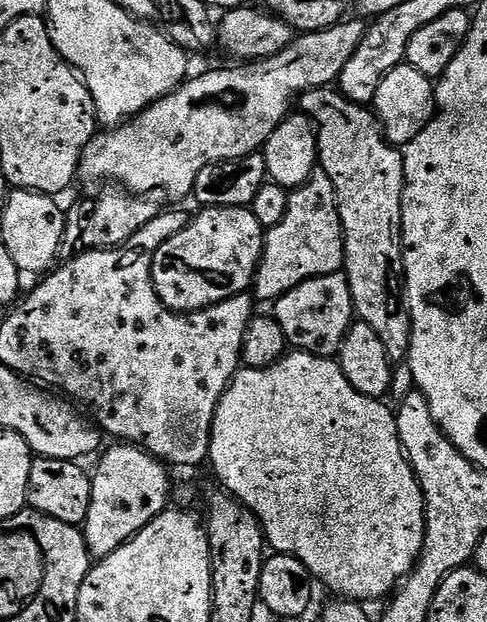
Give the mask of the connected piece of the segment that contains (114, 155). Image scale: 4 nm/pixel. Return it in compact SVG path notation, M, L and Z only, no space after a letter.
M345 18L325 31L297 34L289 47L269 59L252 61L247 65L232 65L236 67L228 67L225 71L208 71L197 79L189 78L127 123L95 134L84 147L79 178L104 179L100 181L111 181L133 193L165 191L172 199L191 196L194 181L203 167L257 154L276 126L288 118L300 94L310 89L333 86L339 80L346 61L350 61L354 49L358 49L366 30L363 18L352 18Z

